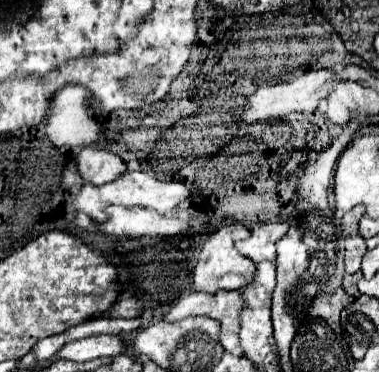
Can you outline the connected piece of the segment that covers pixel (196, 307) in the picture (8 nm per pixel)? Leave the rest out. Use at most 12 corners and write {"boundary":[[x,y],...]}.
{"boundary":[[240,291],[180,297],[164,319],[206,315],[222,323],[222,347],[242,355]]}

